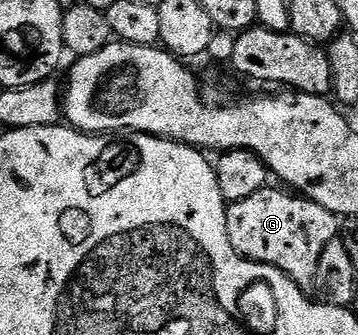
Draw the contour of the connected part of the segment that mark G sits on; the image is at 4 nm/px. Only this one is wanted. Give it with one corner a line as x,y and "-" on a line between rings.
268,186
257,190
257,194
249,194
249,198
228,203
229,242
233,242
233,250
239,256
281,270
297,287
307,290
310,284
316,283
321,250
340,235
341,220
325,210
325,206
317,206
317,202
279,188

